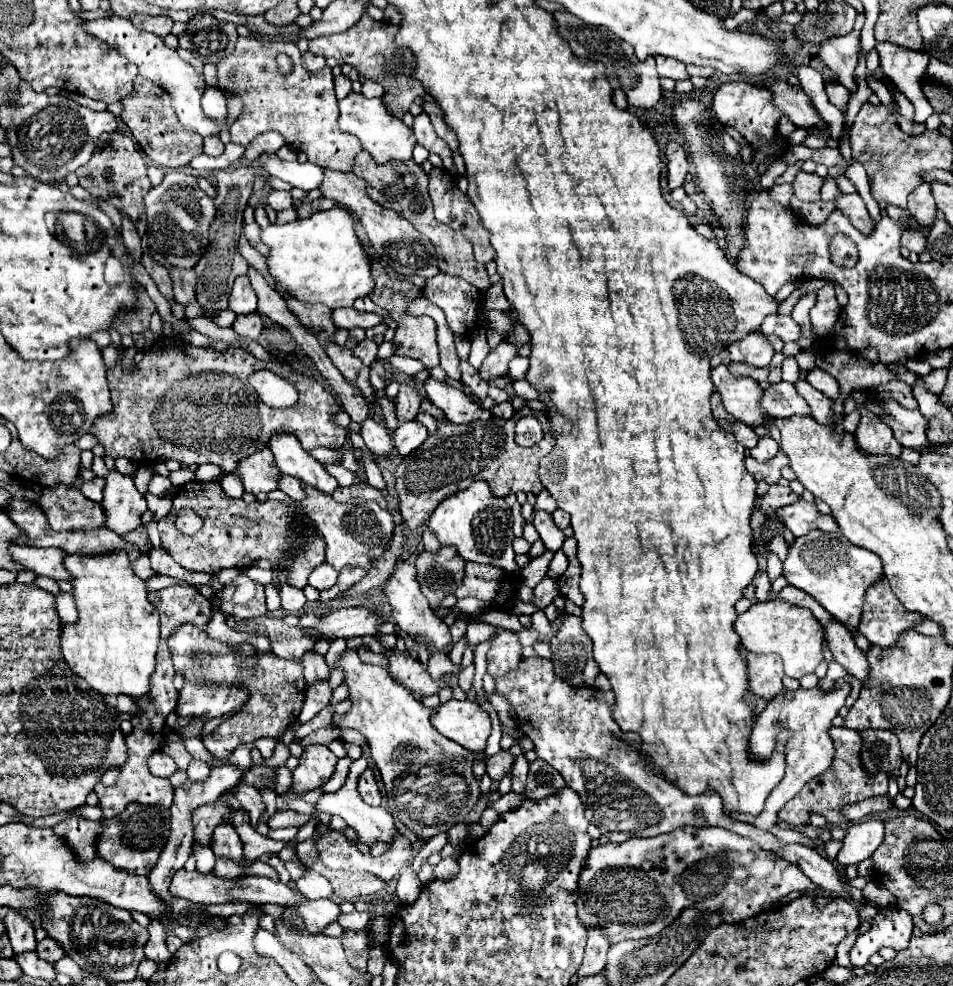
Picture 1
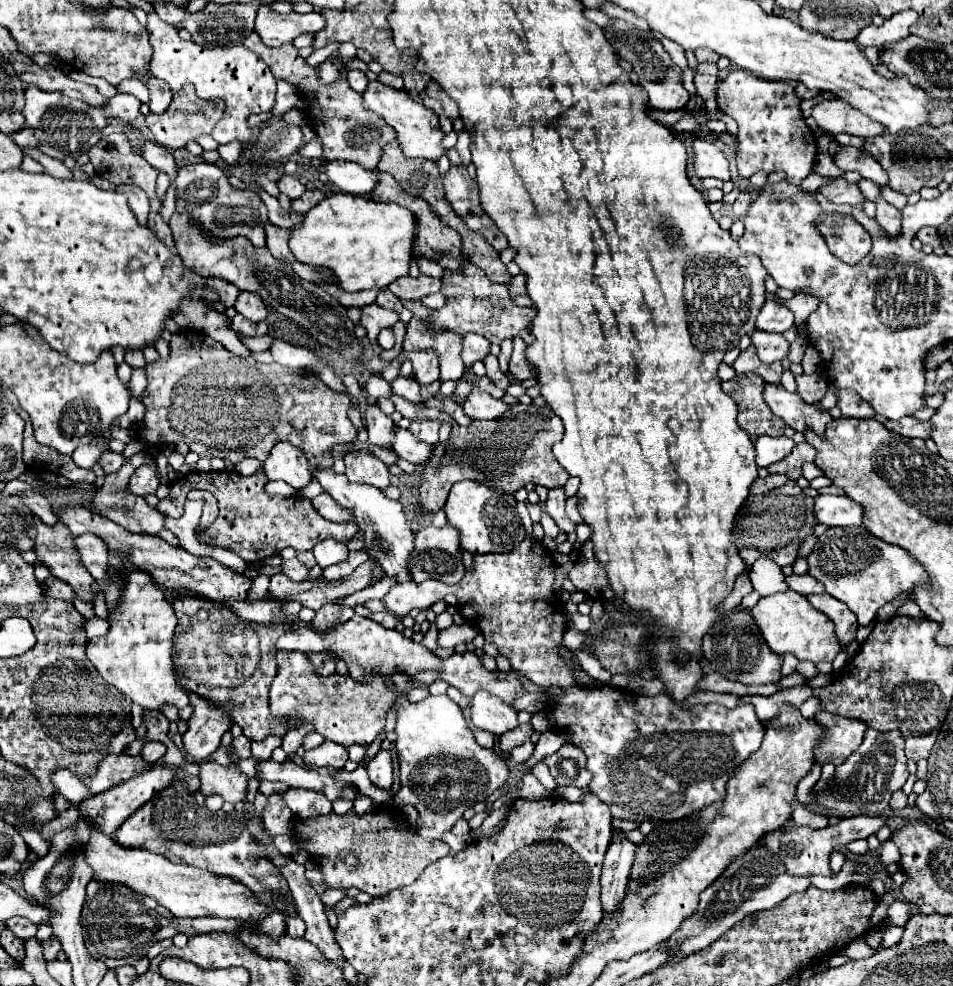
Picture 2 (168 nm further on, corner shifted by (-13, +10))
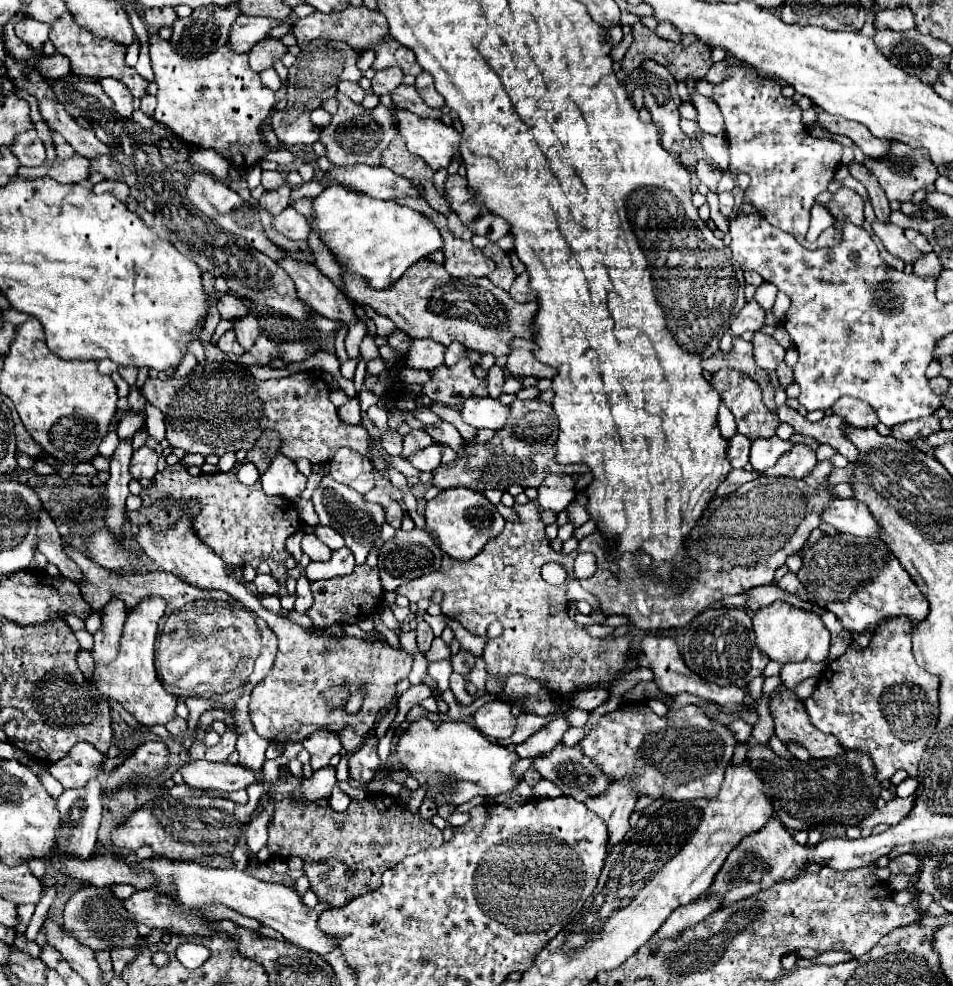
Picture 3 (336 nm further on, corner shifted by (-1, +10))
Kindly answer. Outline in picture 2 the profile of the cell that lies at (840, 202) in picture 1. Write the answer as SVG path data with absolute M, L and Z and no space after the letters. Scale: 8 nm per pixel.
M878 200L876 202L876 222L882 226L882 230L888 236L898 238L898 234L902 232L902 212L898 208L894 208L892 204L888 204L886 200Z

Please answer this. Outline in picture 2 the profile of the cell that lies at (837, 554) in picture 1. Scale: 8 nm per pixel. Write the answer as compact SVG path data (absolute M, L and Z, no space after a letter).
M862 526L828 528L828 532L818 538L814 552L808 556L808 564L808 574L820 580L830 596L844 602L856 614L860 626L874 622L876 612L886 602L892 602L900 594L910 596L916 586L928 586L924 566L912 560L908 550L874 538Z

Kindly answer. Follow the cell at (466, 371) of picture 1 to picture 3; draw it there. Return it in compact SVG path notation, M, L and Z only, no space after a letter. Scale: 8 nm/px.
M492 366L486 374L486 384L488 384L488 392L490 398L498 398L502 394L502 384L504 384L504 370L498 366Z

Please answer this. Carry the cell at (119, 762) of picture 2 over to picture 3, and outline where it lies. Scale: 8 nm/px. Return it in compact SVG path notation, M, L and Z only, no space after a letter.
M76 744L66 758L50 764L50 774L66 790L82 788L88 780L102 776L102 754L92 744Z

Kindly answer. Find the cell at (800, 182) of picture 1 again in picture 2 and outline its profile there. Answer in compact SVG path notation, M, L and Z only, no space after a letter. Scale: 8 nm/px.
M838 178L834 180L832 184L826 184L818 190L820 194L824 194L830 202L834 204L848 204L848 206L858 206L862 208L862 204L866 202L866 198L862 196L860 188L856 184L850 184L846 182L844 178Z

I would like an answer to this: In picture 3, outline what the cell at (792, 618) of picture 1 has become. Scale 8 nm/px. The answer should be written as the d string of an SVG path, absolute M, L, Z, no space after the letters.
M772 602L758 610L752 618L756 632L756 646L776 662L824 662L830 650L830 632L826 630L822 618L814 612L794 608L786 602Z

